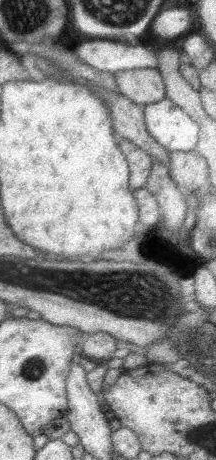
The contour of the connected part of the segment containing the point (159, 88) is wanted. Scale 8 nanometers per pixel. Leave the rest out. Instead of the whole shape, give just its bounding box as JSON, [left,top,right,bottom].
[113,69,165,107]

